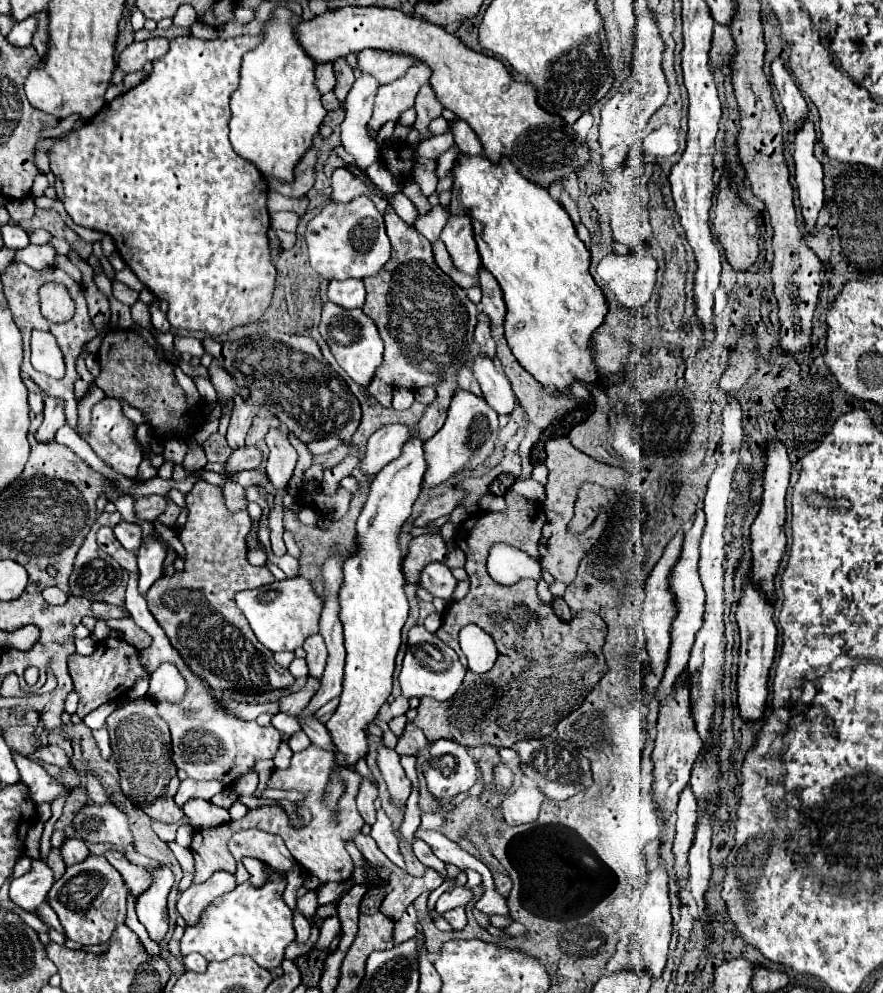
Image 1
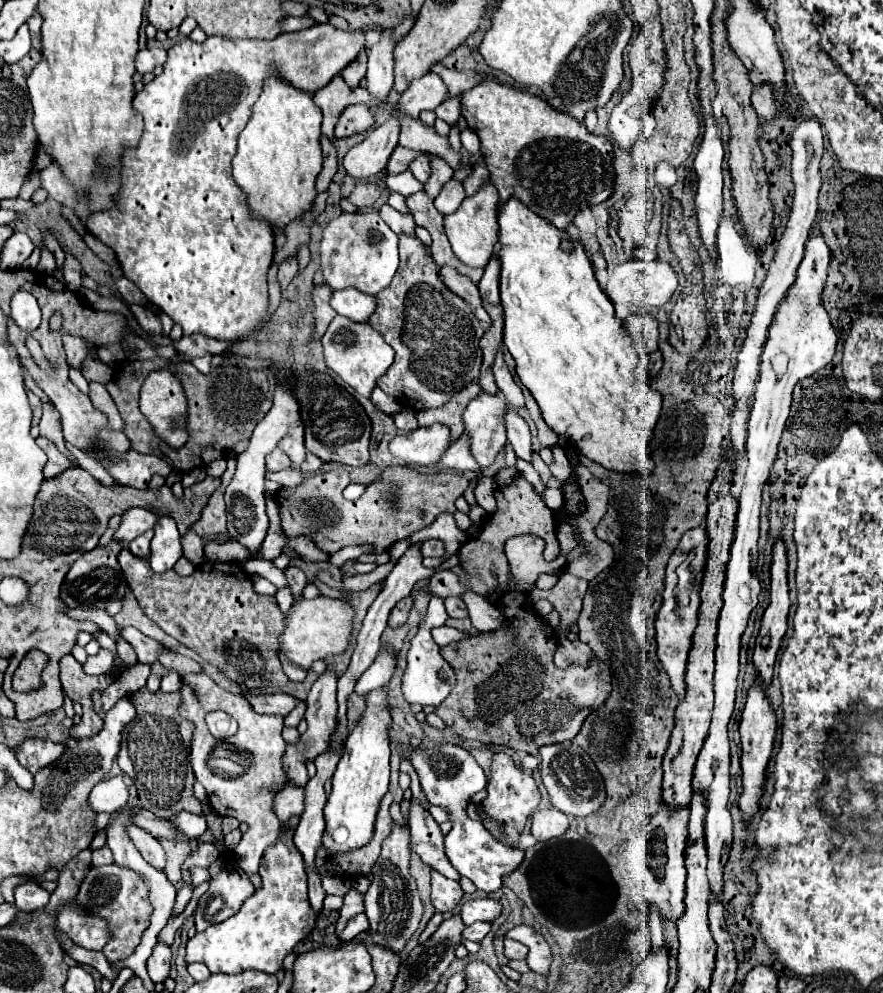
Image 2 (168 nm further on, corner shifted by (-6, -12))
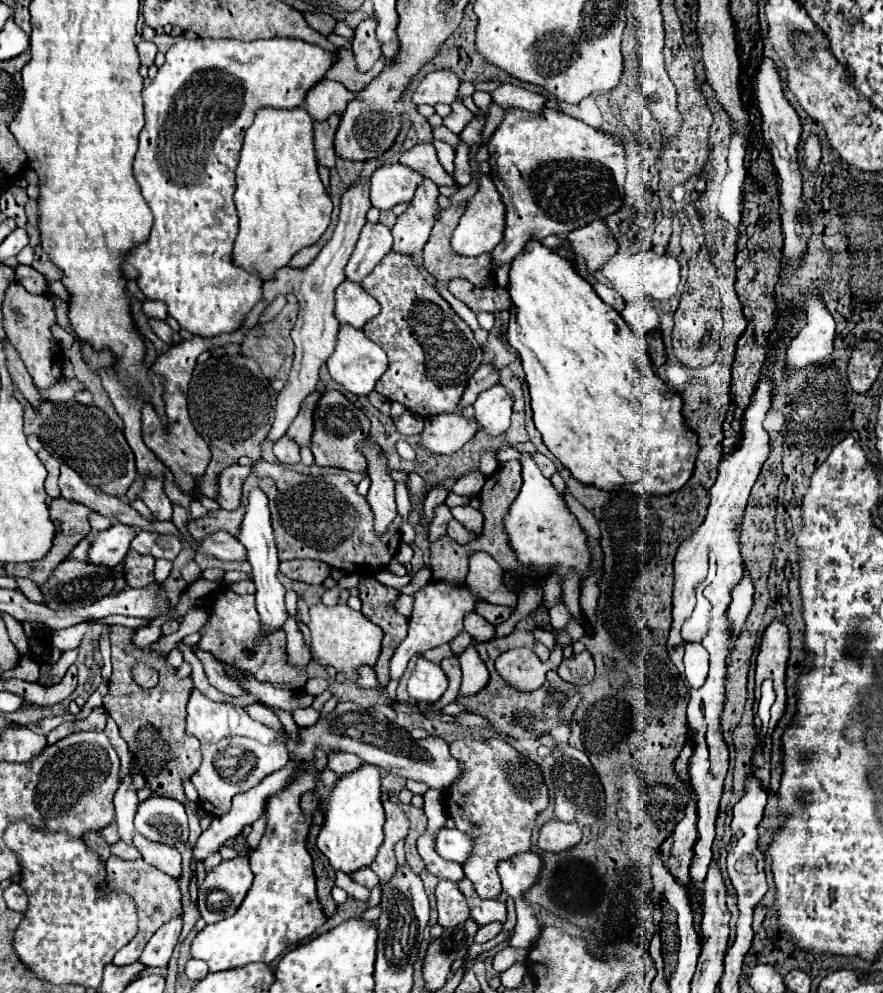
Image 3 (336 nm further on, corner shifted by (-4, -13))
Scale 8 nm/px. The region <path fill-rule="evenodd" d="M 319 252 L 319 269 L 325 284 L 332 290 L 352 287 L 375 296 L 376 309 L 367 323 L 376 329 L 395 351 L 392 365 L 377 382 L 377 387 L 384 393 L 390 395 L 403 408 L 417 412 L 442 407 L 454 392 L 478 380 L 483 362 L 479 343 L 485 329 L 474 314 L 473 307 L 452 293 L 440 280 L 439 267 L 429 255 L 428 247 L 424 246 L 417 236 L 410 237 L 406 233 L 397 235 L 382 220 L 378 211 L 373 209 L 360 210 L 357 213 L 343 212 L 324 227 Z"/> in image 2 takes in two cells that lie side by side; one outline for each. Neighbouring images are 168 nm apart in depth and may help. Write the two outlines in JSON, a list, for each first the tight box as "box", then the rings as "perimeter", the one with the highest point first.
[{"box":[319,210,399,296],"perimeter":[[[360,210],[357,213],[341,213],[323,229],[319,244],[320,271],[325,284],[332,290],[352,287],[376,296],[388,287],[399,267],[399,238],[386,225],[378,211]]]},{"box":[367,233,485,412],"perimeter":[[[400,233],[398,238],[398,271],[390,285],[376,294],[376,309],[367,323],[395,351],[395,359],[377,387],[403,408],[417,412],[442,407],[454,392],[478,380],[483,362],[479,343],[485,329],[473,307],[440,280],[428,247],[417,236]]]}]

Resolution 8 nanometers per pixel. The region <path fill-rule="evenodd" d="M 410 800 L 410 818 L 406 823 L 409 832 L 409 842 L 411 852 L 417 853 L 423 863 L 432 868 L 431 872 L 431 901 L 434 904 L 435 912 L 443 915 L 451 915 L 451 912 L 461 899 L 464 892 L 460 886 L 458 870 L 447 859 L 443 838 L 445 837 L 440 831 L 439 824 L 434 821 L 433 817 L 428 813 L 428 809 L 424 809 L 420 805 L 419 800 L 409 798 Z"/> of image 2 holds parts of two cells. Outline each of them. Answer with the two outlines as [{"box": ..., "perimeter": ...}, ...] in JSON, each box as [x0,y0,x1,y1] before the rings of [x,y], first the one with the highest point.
[{"box":[406,797,459,880],"perimeter":[[[413,797],[409,800],[410,818],[406,826],[411,852],[417,853],[432,870],[439,871],[450,879],[459,880],[458,870],[447,859],[443,842],[445,836],[440,831],[439,824],[428,813],[428,809],[420,805],[419,800]]]},{"box":[431,871,464,915],"perimeter":[[[439,871],[431,872],[431,901],[434,904],[435,912],[443,915],[451,915],[451,912],[461,899],[464,892],[459,880],[453,880]]]}]

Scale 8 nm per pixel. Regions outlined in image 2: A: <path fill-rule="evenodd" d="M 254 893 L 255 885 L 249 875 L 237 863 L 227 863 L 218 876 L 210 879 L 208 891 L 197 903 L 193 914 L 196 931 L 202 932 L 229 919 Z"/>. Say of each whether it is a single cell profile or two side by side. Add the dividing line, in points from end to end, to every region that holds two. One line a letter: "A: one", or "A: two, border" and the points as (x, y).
A: one

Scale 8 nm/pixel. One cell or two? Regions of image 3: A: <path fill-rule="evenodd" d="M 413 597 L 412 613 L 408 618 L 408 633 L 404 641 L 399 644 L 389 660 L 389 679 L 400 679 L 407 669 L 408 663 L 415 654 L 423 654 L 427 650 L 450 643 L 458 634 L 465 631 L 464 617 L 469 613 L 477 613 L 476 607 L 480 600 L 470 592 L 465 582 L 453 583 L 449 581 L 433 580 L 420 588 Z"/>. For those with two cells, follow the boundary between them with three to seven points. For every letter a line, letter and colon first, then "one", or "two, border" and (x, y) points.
A: one

